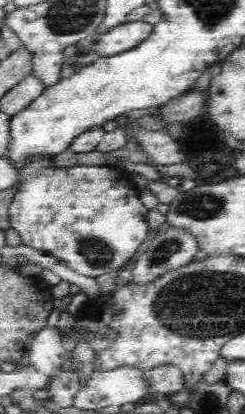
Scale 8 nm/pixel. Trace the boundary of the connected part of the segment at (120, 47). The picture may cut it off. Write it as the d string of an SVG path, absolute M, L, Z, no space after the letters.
M145 20L121 24L99 40L94 52L103 56L122 54L147 41L154 31L155 25Z

